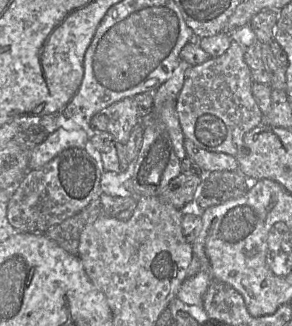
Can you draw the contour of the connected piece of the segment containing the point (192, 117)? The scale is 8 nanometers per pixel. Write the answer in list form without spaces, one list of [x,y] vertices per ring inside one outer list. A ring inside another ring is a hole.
[[[232,41],[223,55],[210,57],[202,64],[189,67],[185,72],[184,83],[176,99],[176,112],[185,138],[201,149],[235,157],[242,146],[244,135],[262,123],[263,113],[252,94],[253,80],[244,60],[244,50]]]

